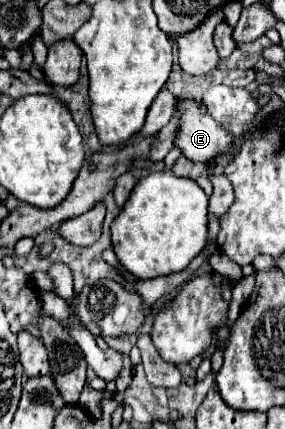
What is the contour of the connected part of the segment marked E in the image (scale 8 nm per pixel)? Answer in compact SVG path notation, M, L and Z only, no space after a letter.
M182 97L178 101L178 109L182 111L182 123L176 139L176 147L186 155L190 161L202 161L210 163L216 155L226 151L234 139L224 131L224 127L218 127L210 115L206 115L200 109L200 103Z

